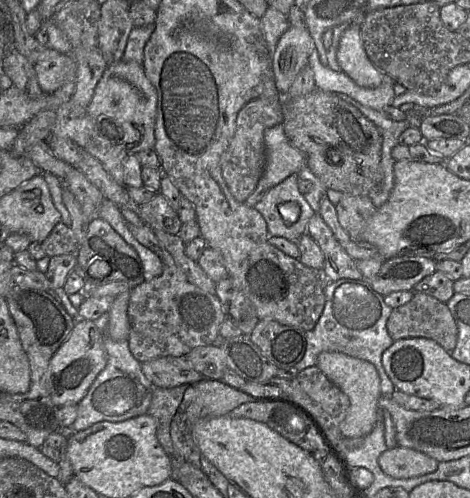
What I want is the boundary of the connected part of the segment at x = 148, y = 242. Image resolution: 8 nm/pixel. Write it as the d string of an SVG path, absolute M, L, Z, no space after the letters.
M128 224L128 228L142 245L160 257L163 264L160 276L130 289L127 341L134 358L144 363L165 356L185 357L196 347L212 345L226 319L219 298L189 282L149 226Z

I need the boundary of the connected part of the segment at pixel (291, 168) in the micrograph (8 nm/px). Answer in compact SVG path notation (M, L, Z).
M282 124L265 130L266 166L263 178L272 188L306 167L304 154L288 140Z

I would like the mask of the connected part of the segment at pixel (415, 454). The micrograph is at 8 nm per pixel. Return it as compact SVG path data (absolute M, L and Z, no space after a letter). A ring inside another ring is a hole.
M400 446L384 451L379 456L378 463L386 475L395 479L409 479L433 473L439 464L422 452Z

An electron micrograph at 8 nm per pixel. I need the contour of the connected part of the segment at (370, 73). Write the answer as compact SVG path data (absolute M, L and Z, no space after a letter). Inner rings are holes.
M351 24L343 32L337 50L337 61L341 71L357 85L376 88L390 76L380 72L368 58L364 49L359 25Z

